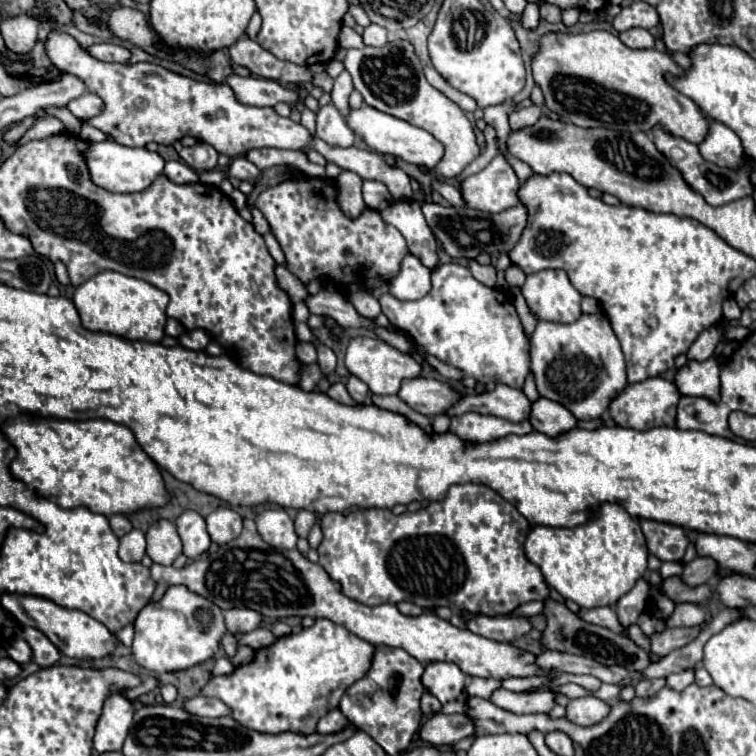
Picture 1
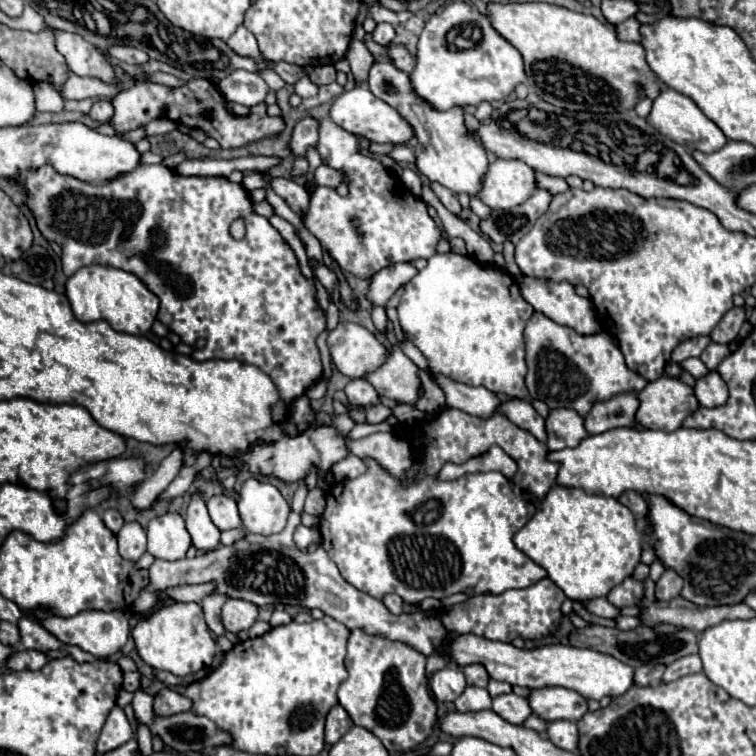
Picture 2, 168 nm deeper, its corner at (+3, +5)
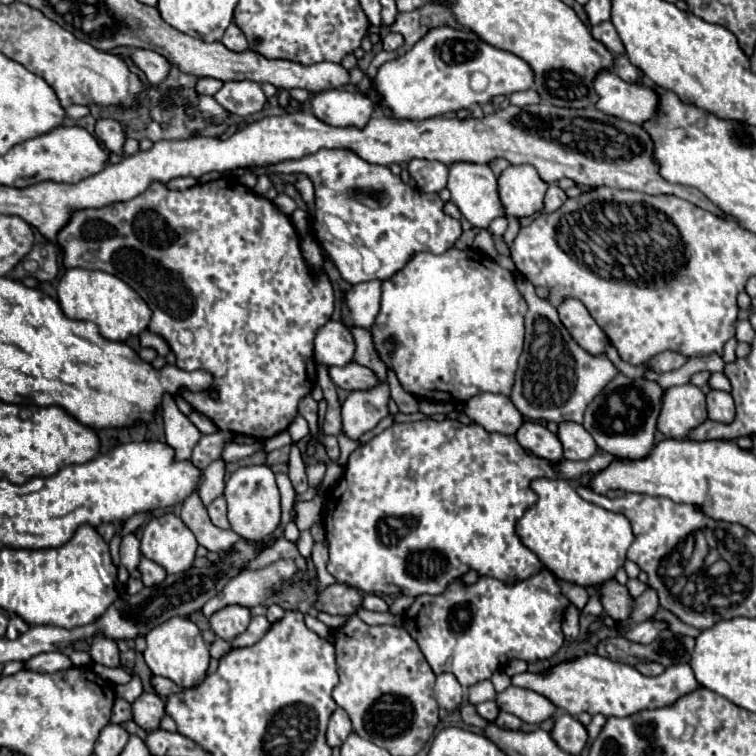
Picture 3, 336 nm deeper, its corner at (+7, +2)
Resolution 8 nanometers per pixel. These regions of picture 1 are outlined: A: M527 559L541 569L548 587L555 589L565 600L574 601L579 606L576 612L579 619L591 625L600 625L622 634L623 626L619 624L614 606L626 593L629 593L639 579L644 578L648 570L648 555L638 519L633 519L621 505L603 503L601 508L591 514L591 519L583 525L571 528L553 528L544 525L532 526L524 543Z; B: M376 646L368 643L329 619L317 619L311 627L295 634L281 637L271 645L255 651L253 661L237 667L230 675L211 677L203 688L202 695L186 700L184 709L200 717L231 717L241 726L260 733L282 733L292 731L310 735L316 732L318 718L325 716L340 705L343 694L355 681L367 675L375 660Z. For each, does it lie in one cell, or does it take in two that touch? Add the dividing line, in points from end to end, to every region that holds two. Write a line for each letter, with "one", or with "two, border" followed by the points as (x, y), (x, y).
A: two, border (613, 606), (596, 607), (579, 608)
B: two, border (201, 695), (219, 698), (231, 708), (232, 715)

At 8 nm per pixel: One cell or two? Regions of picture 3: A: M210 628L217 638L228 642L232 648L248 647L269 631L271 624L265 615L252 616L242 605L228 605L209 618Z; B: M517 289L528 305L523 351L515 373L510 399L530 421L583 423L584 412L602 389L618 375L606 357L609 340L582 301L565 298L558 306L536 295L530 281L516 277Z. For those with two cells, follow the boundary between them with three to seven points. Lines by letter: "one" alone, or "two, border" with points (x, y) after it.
A: two, border (253, 616), (249, 620), (247, 627), (230, 642)
B: two, border (557, 306), (558, 318), (567, 332), (587, 352), (604, 354)

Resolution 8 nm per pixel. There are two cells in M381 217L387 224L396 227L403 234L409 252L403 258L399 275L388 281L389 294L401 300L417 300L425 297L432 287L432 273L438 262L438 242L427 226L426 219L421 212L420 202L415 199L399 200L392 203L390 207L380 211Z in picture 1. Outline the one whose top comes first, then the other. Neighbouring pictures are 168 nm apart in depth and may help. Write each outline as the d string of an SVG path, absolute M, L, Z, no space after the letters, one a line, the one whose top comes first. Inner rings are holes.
M415 199L395 201L380 213L387 224L393 225L403 234L409 252L417 255L424 265L434 270L438 262L439 246L427 226L420 202Z
M410 252L403 258L399 275L387 282L388 293L401 300L422 299L432 287L432 273L432 269Z

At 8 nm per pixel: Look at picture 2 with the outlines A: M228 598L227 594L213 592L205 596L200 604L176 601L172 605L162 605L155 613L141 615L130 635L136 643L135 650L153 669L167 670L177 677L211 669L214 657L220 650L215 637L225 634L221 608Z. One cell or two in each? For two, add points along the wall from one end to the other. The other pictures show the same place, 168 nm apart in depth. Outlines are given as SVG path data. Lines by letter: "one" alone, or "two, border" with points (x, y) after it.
A: two, border (200, 604), (204, 621), (214, 637)

